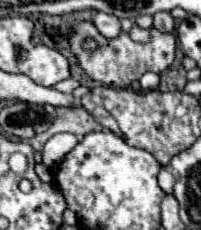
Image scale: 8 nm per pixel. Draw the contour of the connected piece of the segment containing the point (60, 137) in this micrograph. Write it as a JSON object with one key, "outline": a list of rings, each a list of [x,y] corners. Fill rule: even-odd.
{"outline":[[[58,133],[54,137],[50,137],[42,149],[42,157],[44,157],[44,165],[54,169],[56,165],[60,165],[60,161],[66,157],[68,151],[72,151],[76,147],[78,139],[72,133]]]}

